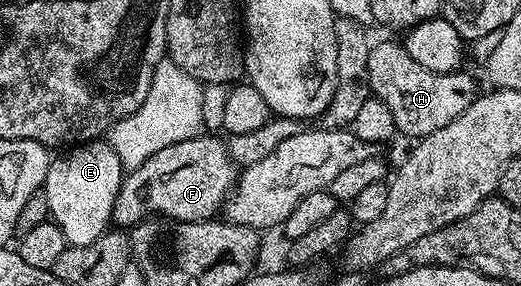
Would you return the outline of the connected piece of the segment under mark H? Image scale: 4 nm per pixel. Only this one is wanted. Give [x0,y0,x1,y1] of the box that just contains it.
[368,40,478,139]

